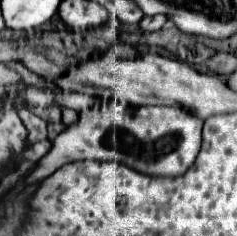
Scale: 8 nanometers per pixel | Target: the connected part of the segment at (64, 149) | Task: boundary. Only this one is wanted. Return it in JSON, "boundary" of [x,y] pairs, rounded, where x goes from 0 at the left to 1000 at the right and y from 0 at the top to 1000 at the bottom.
{"boundary":[[[460,419],[409,445],[409,462],[350,462],[333,504],[232,581],[215,640],[181,665],[181,682],[156,682],[131,733],[114,733],[105,784],[165,775],[257,699],[342,674],[502,682],[620,742],[755,750],[814,699],[840,648],[848,547],[857,513],[814,496],[814,479],[764,479],[764,462],[696,462],[696,445],[527,453],[494,419]]]}

